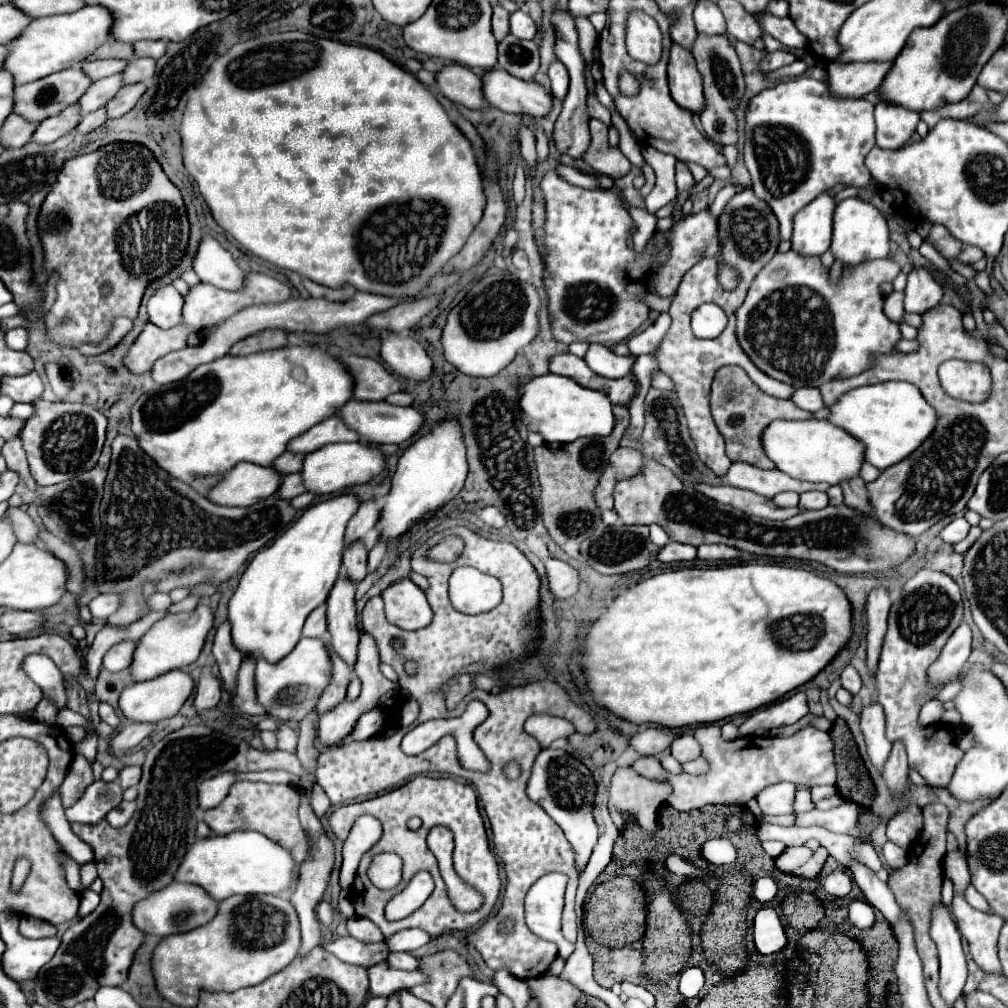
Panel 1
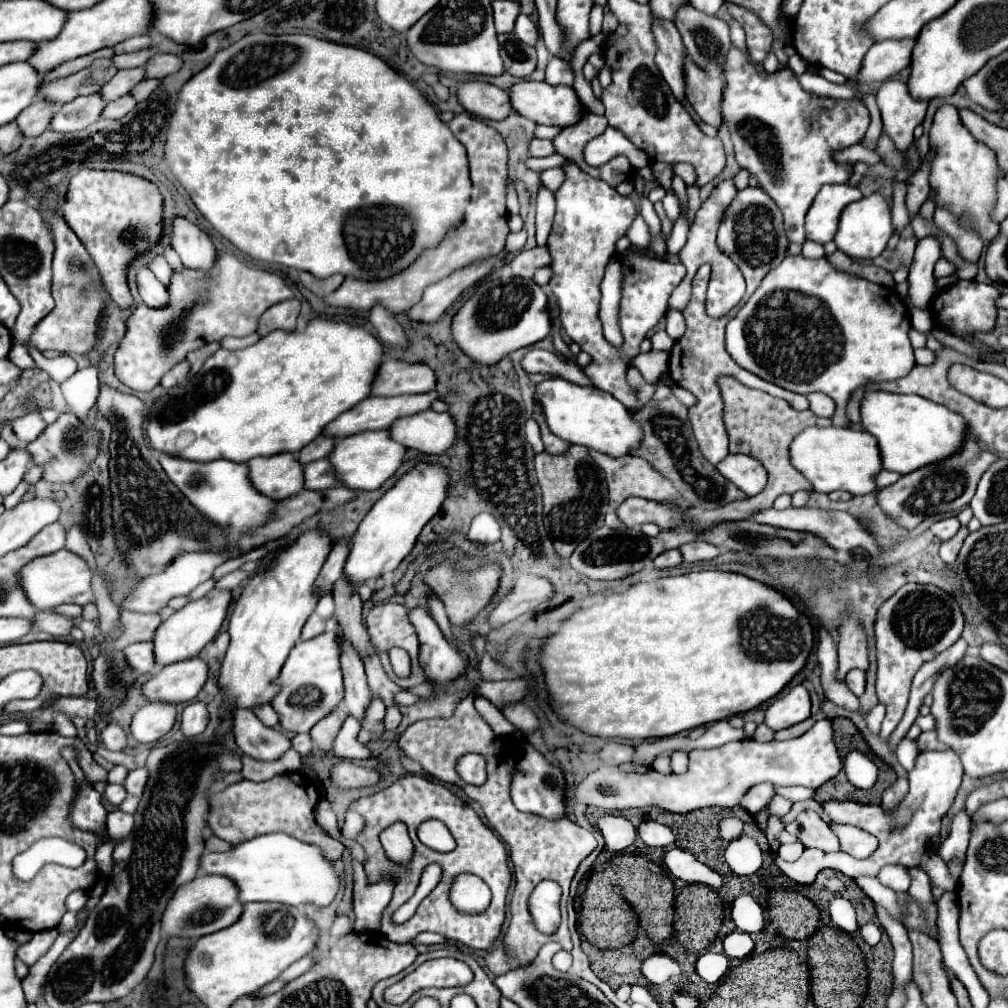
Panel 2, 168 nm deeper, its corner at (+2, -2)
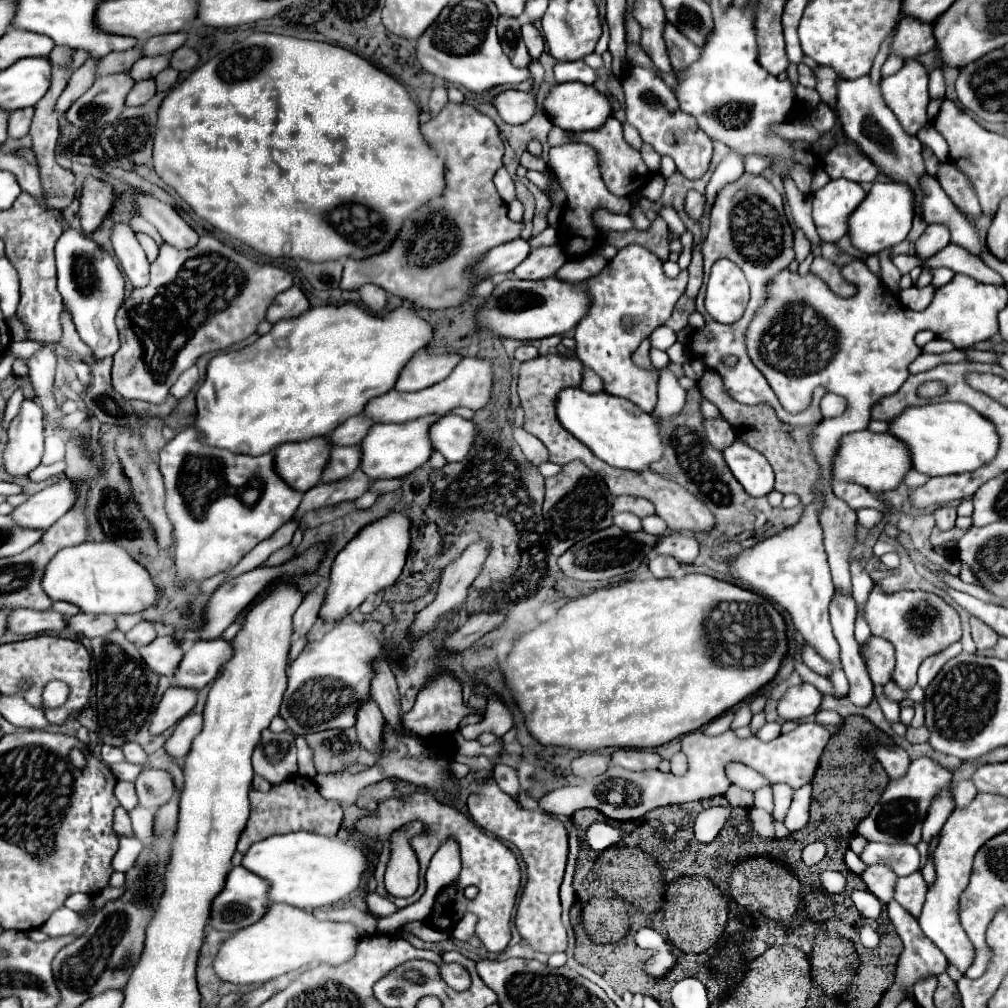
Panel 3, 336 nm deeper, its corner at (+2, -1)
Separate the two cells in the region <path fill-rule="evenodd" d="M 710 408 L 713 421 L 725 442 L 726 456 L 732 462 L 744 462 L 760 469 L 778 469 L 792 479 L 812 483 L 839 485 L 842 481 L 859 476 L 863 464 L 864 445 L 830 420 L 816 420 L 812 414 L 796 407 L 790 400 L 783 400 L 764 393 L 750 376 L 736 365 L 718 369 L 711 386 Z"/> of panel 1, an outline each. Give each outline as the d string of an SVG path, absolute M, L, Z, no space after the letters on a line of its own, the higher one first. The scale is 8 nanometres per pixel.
M736 365L723 366L718 369L711 386L710 408L713 421L725 442L726 456L732 462L744 462L760 469L775 468L761 446L761 433L774 420L807 420L813 416L808 411L796 407L790 400L783 400L764 393L750 376Z
M774 420L761 433L760 440L775 468L800 481L839 485L844 480L859 476L863 464L863 443L830 420Z

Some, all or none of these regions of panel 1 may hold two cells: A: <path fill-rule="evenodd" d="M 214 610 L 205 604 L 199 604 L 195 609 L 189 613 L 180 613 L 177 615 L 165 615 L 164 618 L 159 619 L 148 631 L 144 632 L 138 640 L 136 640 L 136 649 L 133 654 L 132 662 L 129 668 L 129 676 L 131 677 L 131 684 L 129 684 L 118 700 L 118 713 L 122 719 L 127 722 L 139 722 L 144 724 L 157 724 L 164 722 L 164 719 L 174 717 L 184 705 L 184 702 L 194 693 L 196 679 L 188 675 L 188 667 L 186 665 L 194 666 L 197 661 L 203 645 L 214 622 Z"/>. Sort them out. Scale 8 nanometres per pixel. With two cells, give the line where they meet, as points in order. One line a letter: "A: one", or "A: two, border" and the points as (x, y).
A: two, border (185, 669), (176, 668), (147, 680), (131, 682)

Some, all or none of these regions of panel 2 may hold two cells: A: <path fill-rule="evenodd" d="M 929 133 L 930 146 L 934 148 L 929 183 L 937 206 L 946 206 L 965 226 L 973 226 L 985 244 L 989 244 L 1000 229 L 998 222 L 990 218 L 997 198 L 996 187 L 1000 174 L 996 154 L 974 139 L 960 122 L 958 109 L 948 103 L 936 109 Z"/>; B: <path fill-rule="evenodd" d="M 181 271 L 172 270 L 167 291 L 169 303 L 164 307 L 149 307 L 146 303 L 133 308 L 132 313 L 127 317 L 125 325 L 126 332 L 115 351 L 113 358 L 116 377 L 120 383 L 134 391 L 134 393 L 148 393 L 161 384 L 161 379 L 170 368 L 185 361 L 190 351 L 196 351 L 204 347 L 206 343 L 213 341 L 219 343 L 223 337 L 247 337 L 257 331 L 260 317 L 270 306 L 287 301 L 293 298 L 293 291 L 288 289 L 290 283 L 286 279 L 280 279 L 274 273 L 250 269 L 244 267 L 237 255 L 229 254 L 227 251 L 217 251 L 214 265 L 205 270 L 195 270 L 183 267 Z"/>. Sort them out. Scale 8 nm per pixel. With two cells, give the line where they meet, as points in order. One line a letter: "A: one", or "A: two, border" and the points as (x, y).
A: one
B: one

